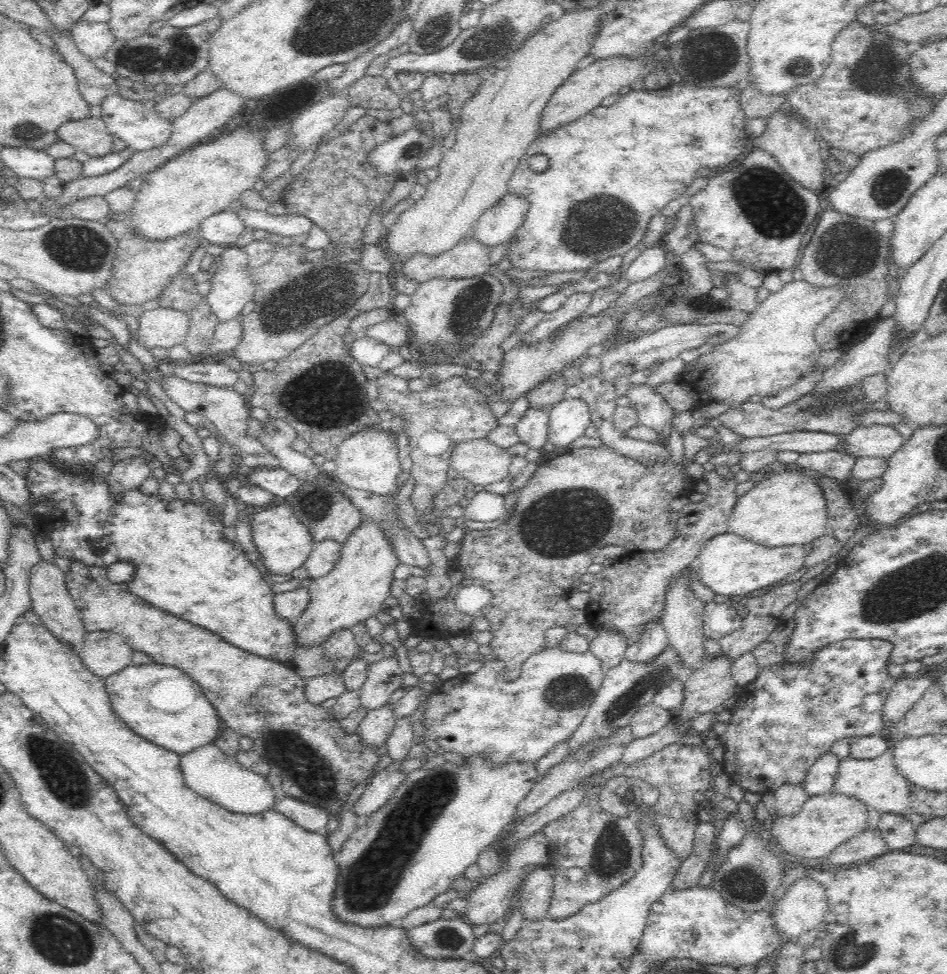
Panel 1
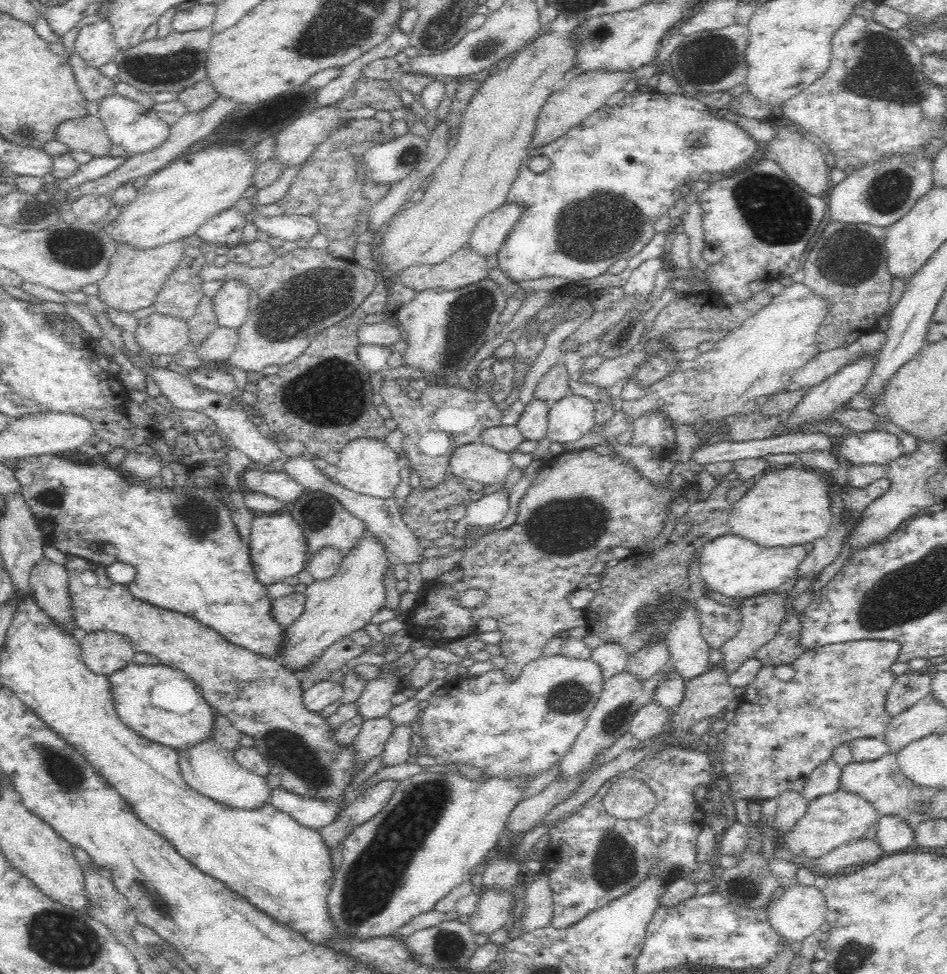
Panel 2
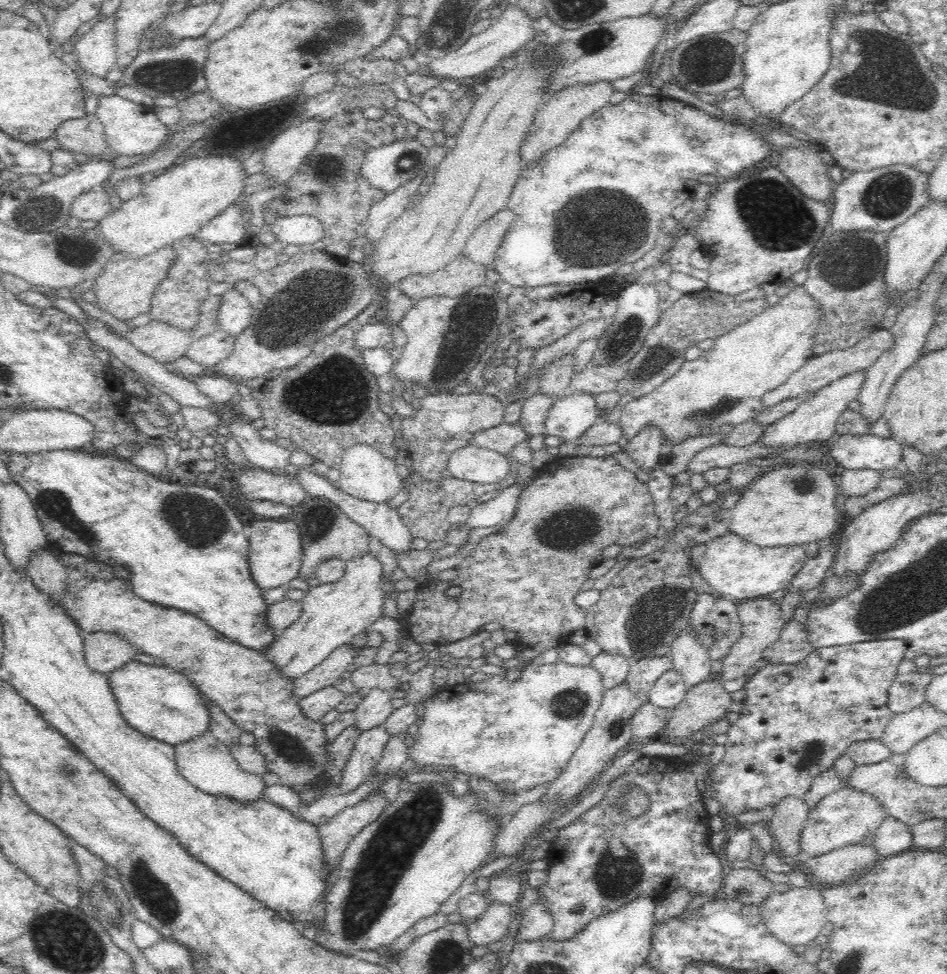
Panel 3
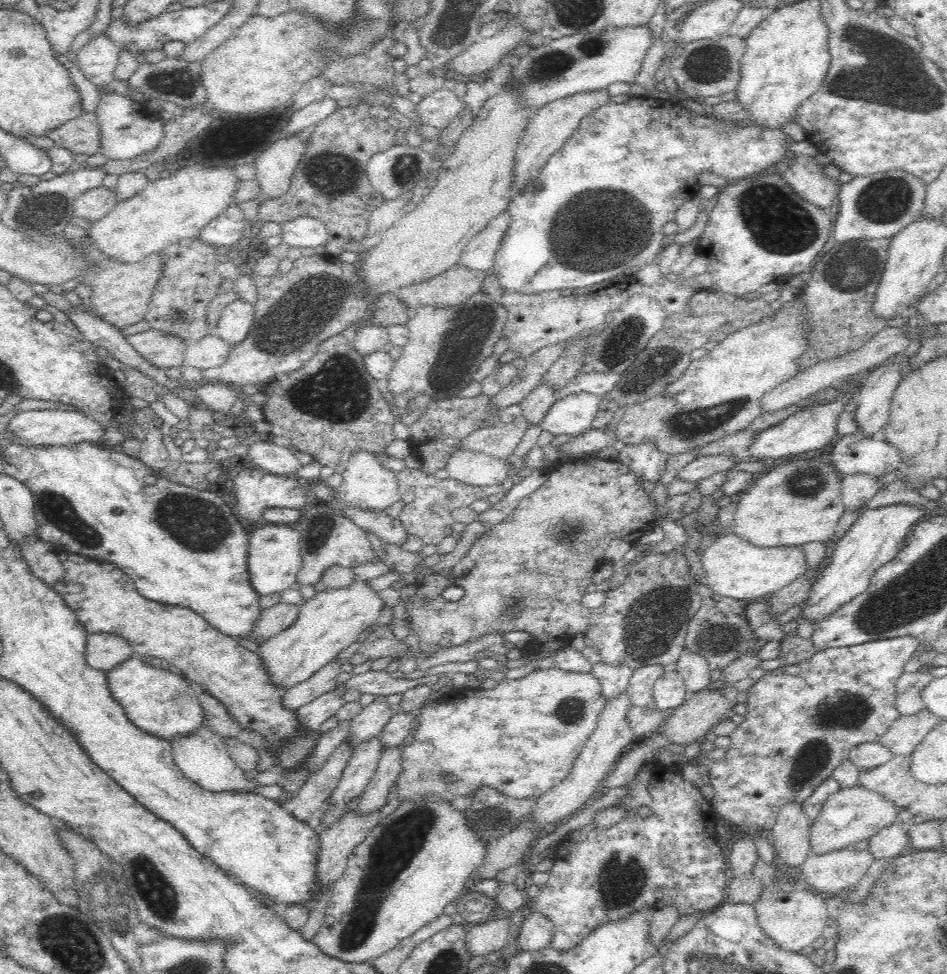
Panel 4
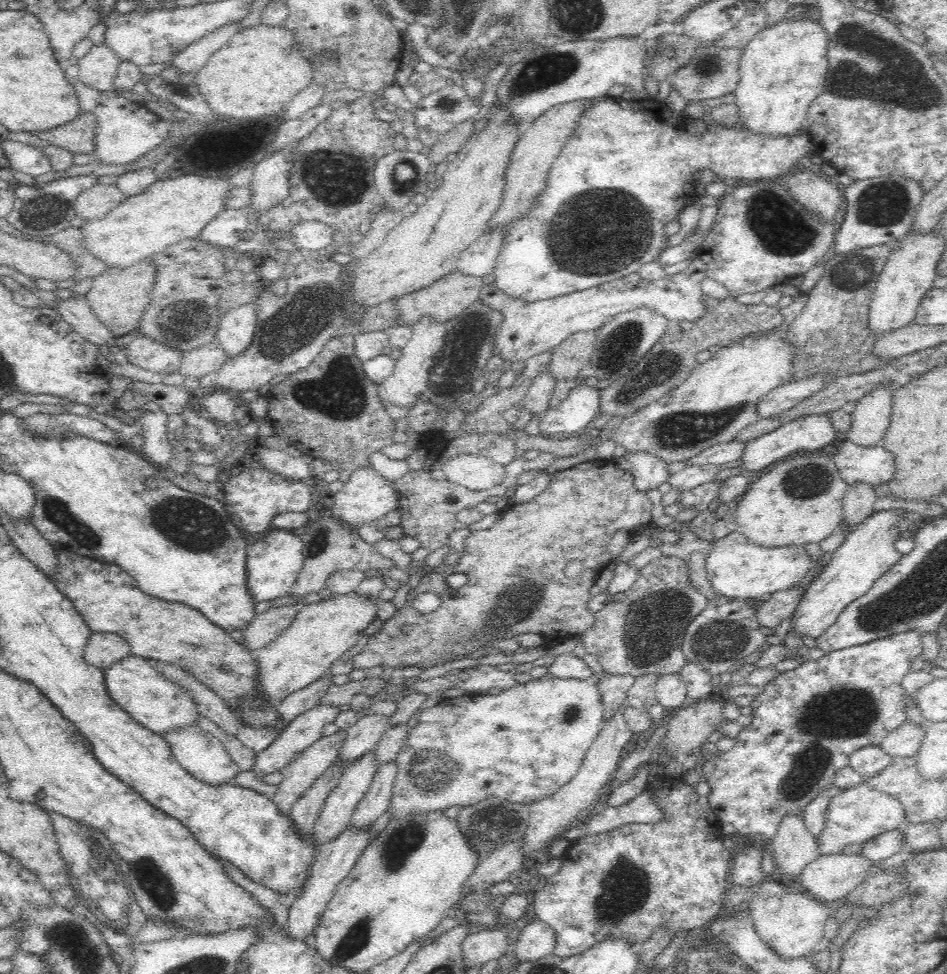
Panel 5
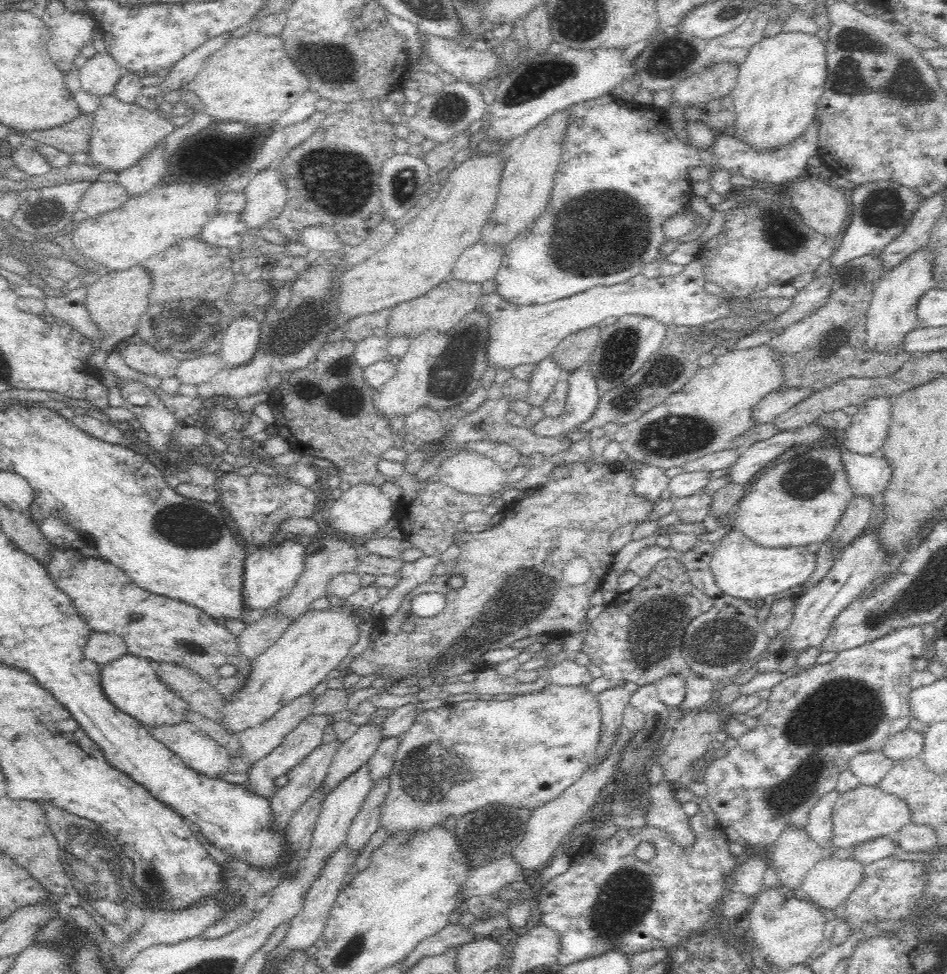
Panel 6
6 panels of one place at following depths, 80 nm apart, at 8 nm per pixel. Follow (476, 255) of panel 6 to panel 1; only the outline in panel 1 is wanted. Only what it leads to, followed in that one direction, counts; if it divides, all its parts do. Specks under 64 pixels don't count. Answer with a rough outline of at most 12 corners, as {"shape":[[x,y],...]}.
{"shape":[[506,193],[481,214],[472,239],[488,250],[508,243],[526,199]]}

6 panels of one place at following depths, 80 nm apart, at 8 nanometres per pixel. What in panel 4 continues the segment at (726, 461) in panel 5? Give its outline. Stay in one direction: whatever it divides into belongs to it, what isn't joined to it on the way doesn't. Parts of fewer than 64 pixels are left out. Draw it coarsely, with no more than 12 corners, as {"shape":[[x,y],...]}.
{"shape":[[750,429],[729,434],[698,449],[698,458],[728,456],[749,461]]}

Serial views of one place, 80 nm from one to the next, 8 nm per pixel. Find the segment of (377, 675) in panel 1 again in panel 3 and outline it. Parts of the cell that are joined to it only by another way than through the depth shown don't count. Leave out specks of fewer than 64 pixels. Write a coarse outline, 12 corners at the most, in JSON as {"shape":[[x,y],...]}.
{"shape":[[374,689],[353,712],[358,735],[383,726],[394,710],[388,691]]}

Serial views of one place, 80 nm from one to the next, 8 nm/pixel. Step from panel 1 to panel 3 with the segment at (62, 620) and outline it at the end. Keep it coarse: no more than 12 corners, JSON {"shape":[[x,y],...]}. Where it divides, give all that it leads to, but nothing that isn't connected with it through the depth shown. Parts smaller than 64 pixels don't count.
{"shape":[[47,546],[28,558],[27,573],[61,605],[67,572]]}

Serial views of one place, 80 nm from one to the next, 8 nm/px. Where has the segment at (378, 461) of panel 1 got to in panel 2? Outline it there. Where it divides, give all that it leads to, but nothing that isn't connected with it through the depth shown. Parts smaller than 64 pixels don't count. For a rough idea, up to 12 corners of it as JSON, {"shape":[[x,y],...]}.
{"shape":[[361,438],[342,450],[333,482],[380,500],[401,482],[387,443]]}

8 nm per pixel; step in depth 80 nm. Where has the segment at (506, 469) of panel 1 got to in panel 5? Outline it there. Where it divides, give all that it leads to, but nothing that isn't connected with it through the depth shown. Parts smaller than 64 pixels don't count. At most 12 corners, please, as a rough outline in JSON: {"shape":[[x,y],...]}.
{"shape":[[458,454],[441,468],[446,481],[473,492],[503,484],[505,467]]}

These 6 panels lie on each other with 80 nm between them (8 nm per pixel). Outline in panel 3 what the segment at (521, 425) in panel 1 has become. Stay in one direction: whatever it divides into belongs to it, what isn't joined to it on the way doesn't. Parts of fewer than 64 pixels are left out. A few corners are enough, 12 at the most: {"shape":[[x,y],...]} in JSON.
{"shape":[[536,390],[522,402],[519,423],[529,436],[544,433],[557,398]]}

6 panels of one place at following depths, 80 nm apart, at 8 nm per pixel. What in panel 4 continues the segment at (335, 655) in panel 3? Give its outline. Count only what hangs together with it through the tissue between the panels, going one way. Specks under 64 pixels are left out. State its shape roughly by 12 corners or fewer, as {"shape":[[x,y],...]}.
{"shape":[[331,660],[307,681],[283,694],[288,711],[314,702],[334,691],[341,673],[338,660]]}

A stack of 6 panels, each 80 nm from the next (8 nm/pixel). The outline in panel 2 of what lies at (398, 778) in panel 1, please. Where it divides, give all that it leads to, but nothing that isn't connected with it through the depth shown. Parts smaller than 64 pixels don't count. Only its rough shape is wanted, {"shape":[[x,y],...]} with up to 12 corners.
{"shape":[[397,783],[374,785],[319,829],[330,856],[388,804]]}

